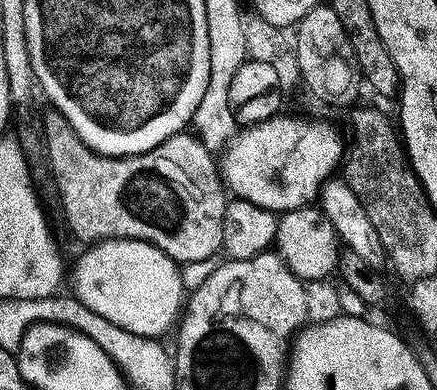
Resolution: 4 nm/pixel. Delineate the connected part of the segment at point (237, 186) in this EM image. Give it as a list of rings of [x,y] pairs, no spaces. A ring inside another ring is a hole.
[[[276,116],[270,118],[268,122],[263,122],[261,125],[254,127],[248,127],[245,131],[242,131],[236,138],[229,144],[226,152],[224,153],[225,160],[221,162],[221,173],[224,180],[224,185],[228,191],[240,201],[244,201],[251,204],[256,204],[259,208],[265,208],[266,211],[273,211],[276,215],[282,216],[289,211],[300,210],[303,206],[314,205],[319,199],[323,187],[325,187],[329,181],[338,173],[337,168],[342,167],[347,154],[347,144],[344,138],[339,134],[338,130],[327,122],[306,122],[303,118],[283,118],[284,116]]]

